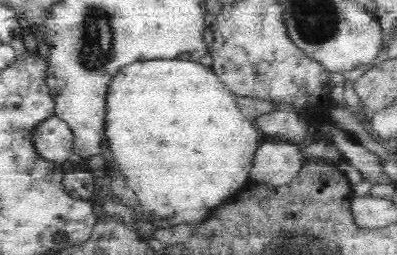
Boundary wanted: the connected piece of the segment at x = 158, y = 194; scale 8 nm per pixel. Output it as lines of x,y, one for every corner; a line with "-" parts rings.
153,59
153,61
139,61
122,67
115,77
109,82
107,90
107,113
105,113
105,131
109,141
109,151
113,159
117,161
119,173
123,173
129,181
129,186
137,195
140,204
156,217
162,220
171,218
175,213
185,209
199,209
200,207
213,208
221,205
227,197
239,191
248,182
248,175
251,171
254,155
259,145
259,129
247,119
238,107
236,96
232,94
227,86
217,77
217,74
199,62
184,59

